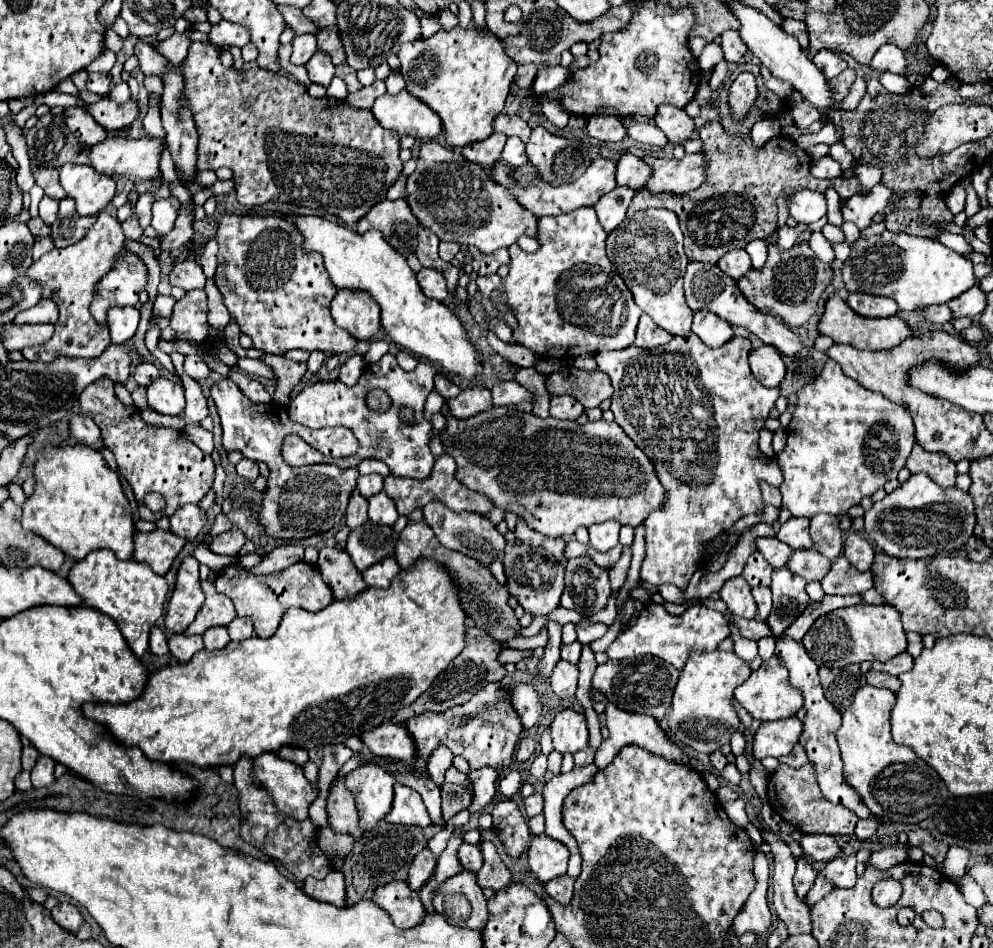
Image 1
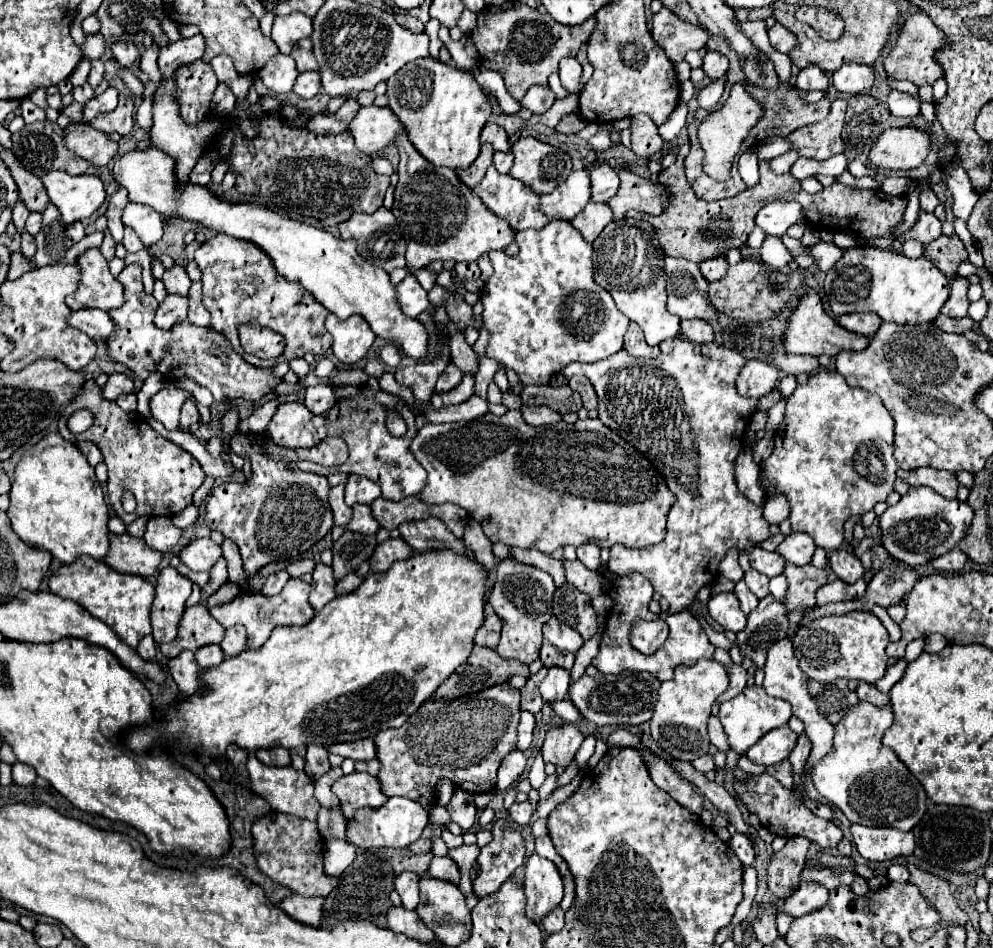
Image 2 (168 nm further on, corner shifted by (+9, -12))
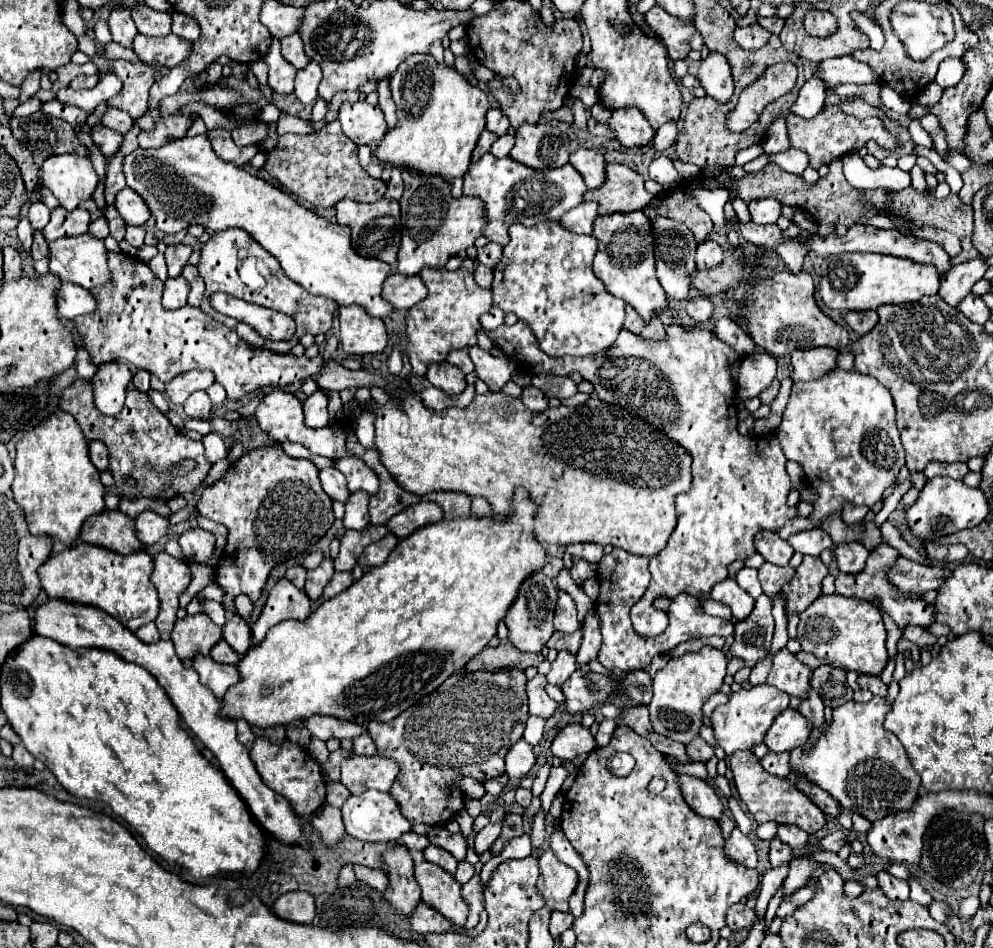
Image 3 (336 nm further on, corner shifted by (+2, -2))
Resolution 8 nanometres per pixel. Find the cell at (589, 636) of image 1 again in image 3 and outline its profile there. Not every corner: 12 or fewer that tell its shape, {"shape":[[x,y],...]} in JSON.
{"shape":[[566,592],[558,598],[554,628],[580,630],[576,604]]}

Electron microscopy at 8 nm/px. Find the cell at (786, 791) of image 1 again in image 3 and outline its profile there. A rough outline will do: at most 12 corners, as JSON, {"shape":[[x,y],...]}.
{"shape":[[750,750],[730,756],[736,790],[758,824],[808,834],[826,814]]}

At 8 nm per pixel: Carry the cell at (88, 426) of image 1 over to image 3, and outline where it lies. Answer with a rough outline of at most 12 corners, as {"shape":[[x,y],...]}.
{"shape":[[102,440],[90,442],[90,460],[98,470],[108,468]]}

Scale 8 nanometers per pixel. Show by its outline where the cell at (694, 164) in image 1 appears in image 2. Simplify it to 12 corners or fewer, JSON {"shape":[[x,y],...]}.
{"shape":[[629,170],[617,172],[621,184],[607,200],[613,220],[629,210],[661,214],[669,196],[655,180]]}

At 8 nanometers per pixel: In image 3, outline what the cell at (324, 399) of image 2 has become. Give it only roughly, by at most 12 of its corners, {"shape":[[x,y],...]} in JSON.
{"shape":[[318,388],[304,402],[306,422],[322,428],[330,422],[328,394]]}

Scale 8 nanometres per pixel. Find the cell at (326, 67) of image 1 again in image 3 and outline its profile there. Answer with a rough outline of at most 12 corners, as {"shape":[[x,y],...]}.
{"shape":[[318,62],[298,70],[294,94],[312,104],[322,70]]}

